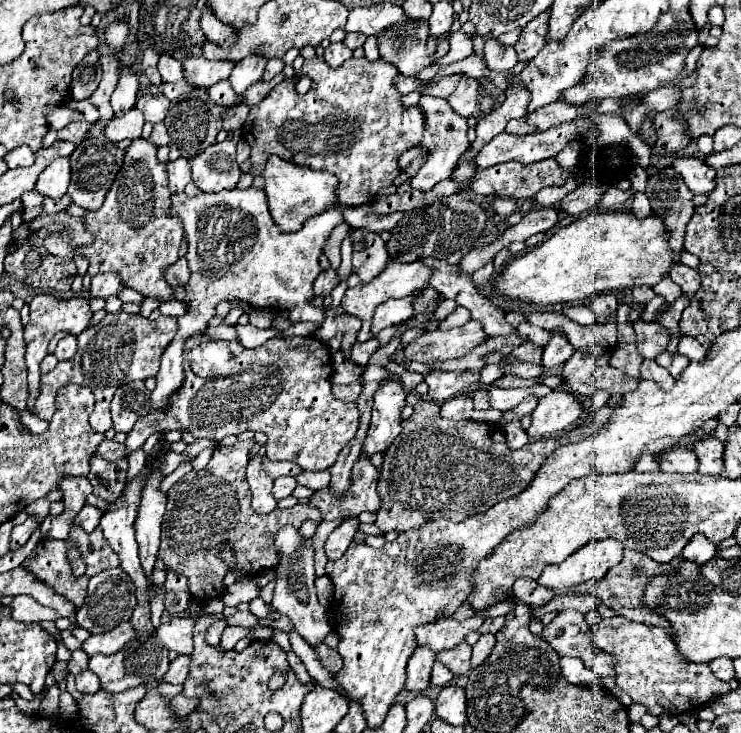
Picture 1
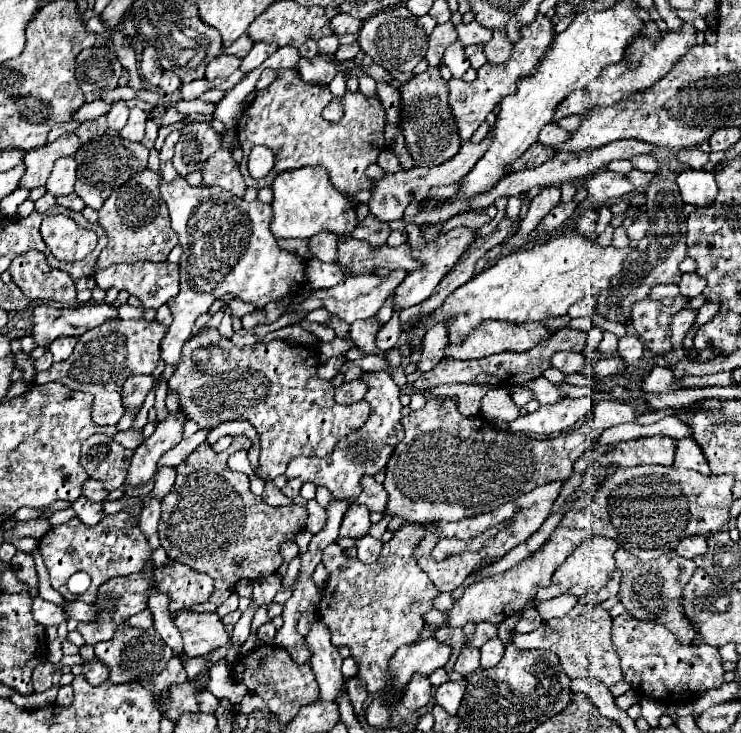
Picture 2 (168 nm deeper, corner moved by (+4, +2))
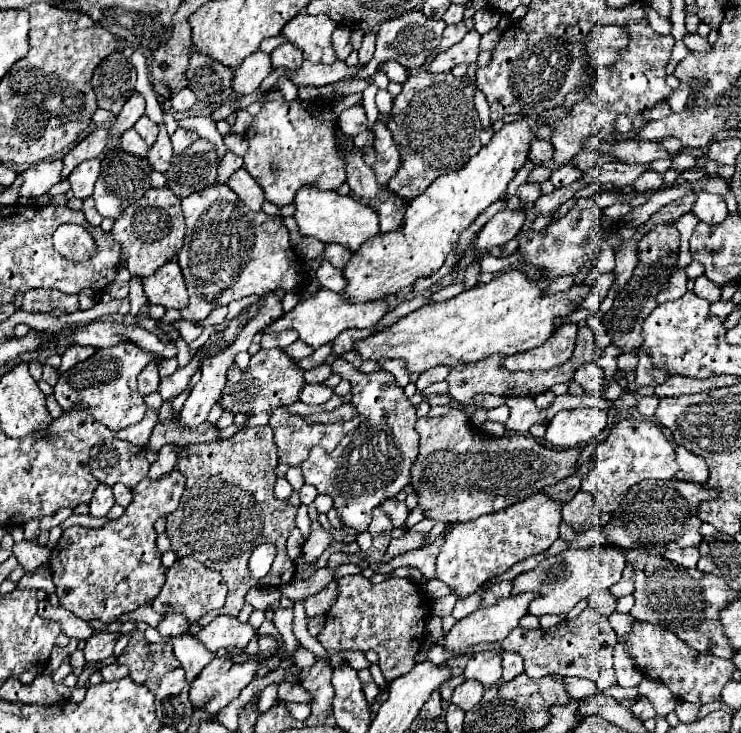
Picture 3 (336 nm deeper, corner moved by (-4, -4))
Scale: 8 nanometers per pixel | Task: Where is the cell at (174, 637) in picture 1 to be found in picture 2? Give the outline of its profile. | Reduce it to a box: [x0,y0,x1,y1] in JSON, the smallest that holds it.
[173,611,229,657]

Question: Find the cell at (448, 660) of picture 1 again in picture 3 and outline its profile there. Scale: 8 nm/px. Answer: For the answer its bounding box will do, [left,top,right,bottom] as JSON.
[465,651,503,687]

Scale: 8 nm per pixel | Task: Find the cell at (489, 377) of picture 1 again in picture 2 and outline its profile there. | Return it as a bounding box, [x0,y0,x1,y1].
[508,397,593,435]

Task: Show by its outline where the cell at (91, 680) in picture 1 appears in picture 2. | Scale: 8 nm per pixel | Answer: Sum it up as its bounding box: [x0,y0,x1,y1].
[83,661,107,685]

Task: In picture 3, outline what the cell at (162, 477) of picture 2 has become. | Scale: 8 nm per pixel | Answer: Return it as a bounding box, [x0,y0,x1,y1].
[49,469,185,623]

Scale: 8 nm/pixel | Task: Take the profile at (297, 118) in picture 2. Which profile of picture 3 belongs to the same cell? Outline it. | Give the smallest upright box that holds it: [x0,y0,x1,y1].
[245,91,345,207]

